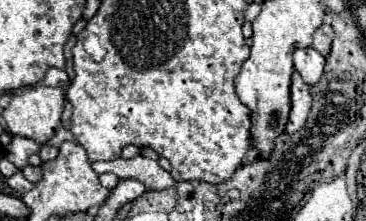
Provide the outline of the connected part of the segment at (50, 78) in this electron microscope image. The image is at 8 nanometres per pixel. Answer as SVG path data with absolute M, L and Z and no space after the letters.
M50 68L44 76L44 84L46 86L60 86L60 88L66 88L68 86L68 74L64 70L58 70L58 68Z

